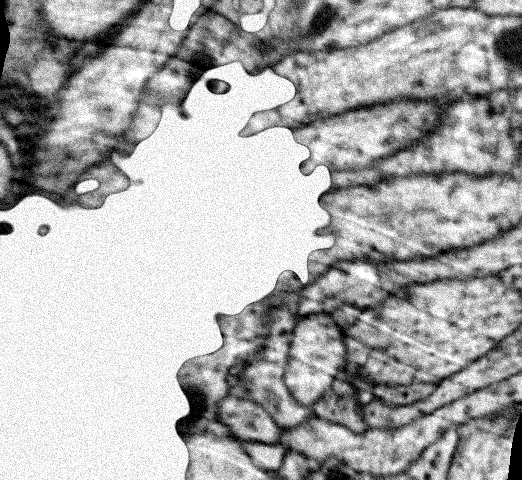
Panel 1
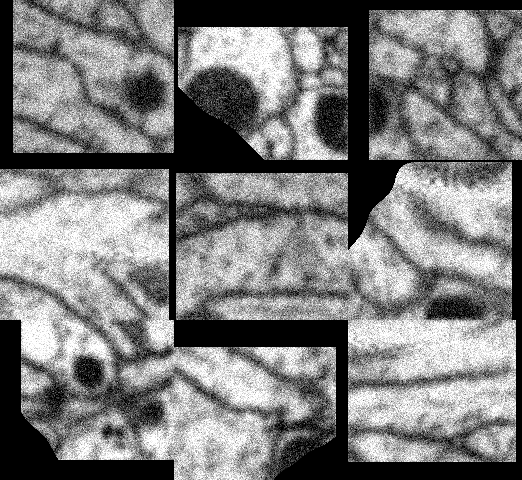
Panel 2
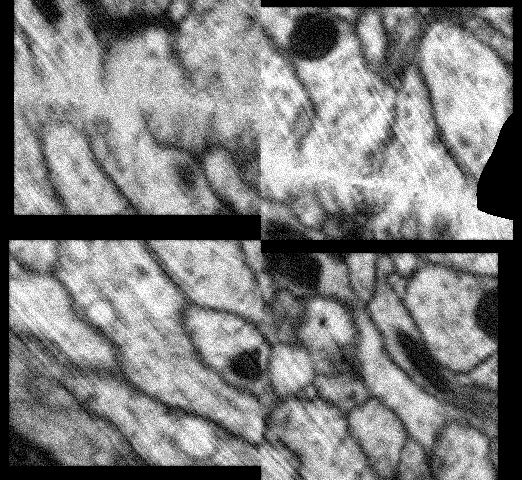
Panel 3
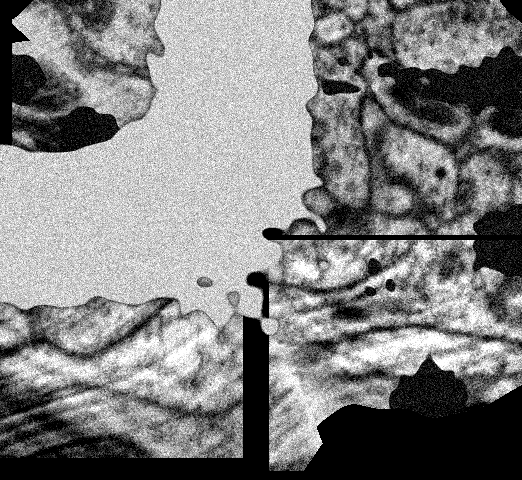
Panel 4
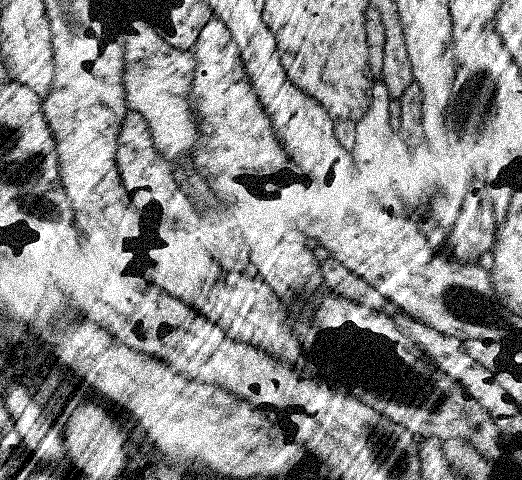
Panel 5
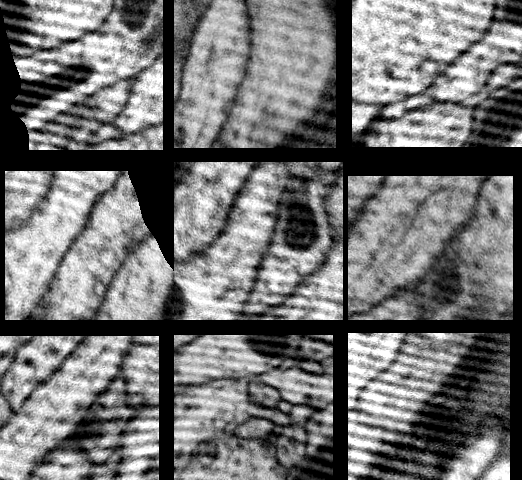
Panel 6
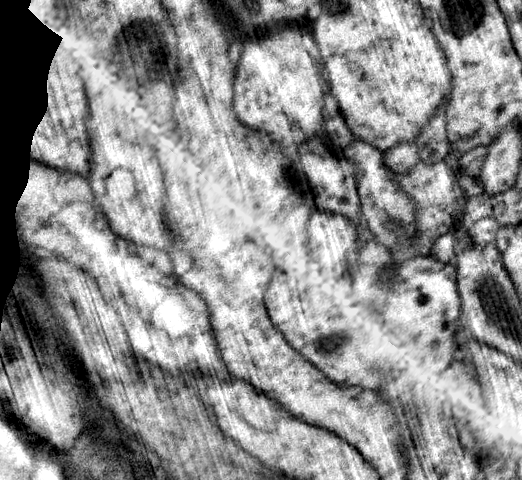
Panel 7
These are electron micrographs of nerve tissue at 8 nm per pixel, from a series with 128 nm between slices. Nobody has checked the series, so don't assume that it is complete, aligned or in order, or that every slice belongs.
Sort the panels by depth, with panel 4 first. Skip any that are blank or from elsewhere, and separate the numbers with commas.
4, 7, 3, 6, 2, 5, 1

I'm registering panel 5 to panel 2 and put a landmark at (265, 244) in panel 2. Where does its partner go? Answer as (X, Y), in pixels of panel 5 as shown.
(338, 226)

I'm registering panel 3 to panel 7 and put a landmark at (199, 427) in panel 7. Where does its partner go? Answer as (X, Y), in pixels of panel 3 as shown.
(134, 461)

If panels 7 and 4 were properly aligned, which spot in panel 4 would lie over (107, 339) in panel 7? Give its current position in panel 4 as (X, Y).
(143, 423)

